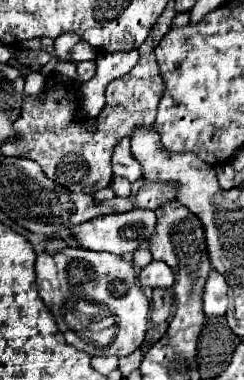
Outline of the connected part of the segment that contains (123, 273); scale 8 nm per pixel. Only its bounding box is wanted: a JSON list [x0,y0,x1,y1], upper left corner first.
[35,248,149,356]

